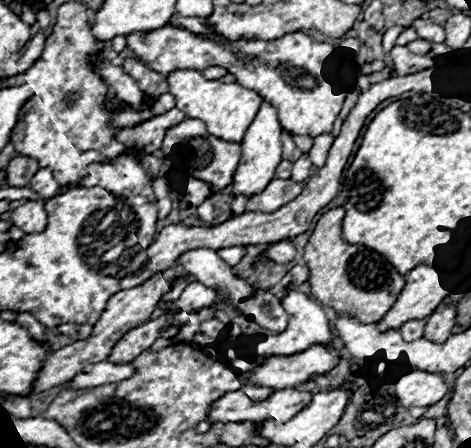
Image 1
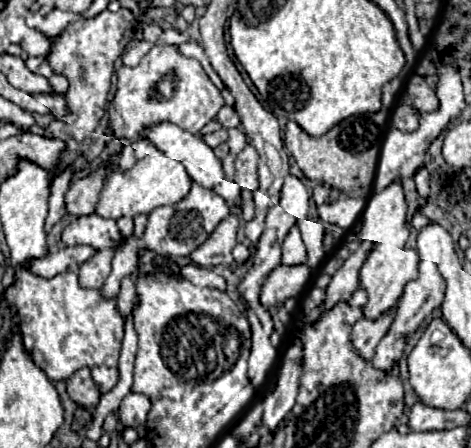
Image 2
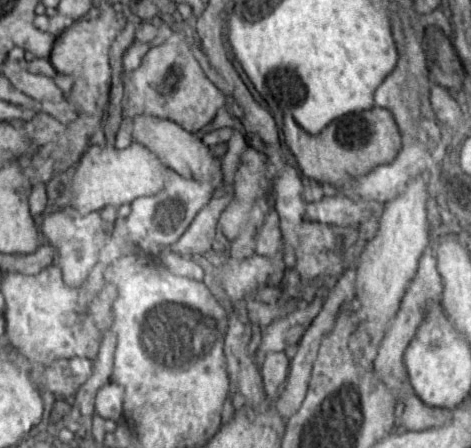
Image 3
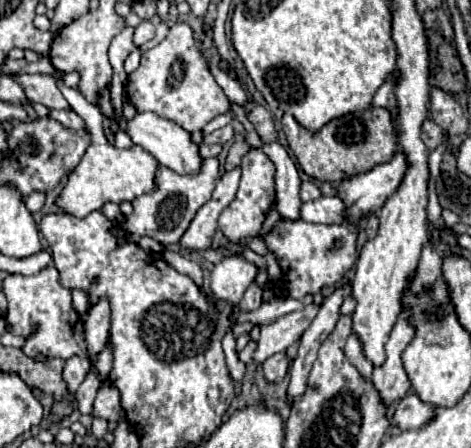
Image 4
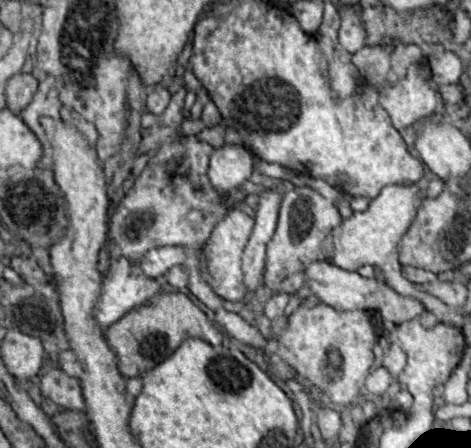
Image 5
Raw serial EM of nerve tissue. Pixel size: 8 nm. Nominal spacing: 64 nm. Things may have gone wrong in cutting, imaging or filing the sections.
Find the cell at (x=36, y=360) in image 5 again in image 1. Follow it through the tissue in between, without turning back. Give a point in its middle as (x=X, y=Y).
(x=417, y=389)

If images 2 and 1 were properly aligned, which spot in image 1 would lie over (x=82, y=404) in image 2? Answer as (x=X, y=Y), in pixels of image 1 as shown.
(x=7, y=172)

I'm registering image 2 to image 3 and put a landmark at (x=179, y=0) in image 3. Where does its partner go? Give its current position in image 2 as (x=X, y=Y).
(x=180, y=0)

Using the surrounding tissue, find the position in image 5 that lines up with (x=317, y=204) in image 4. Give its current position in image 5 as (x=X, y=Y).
(x=163, y=266)

